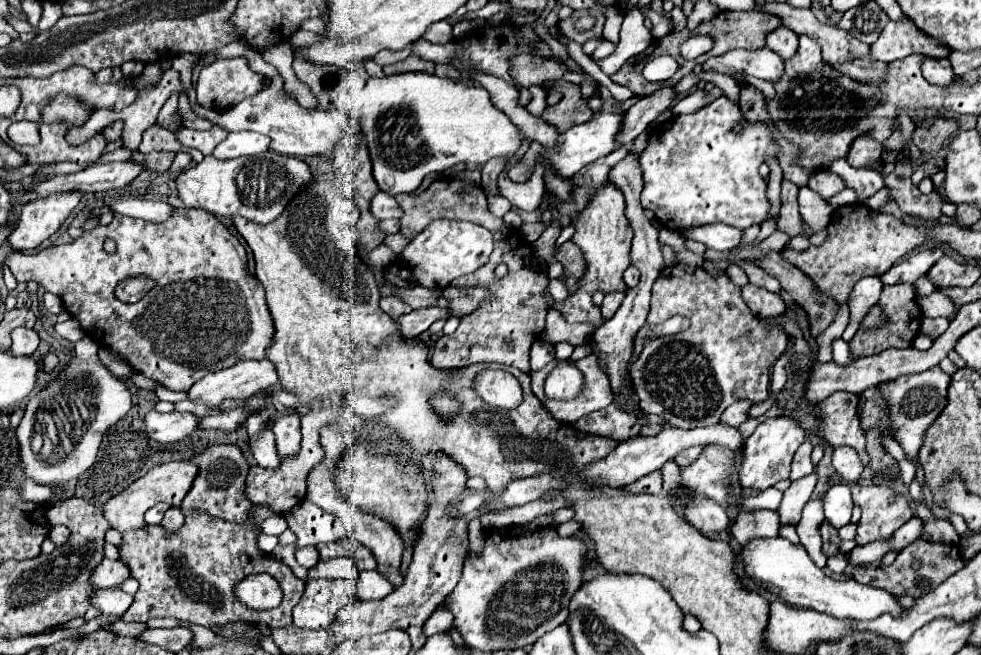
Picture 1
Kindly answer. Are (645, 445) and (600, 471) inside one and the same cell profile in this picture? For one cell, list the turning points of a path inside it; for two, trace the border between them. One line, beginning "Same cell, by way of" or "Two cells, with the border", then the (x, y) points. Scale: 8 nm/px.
Same cell, by way of (621, 454), (604, 468)

